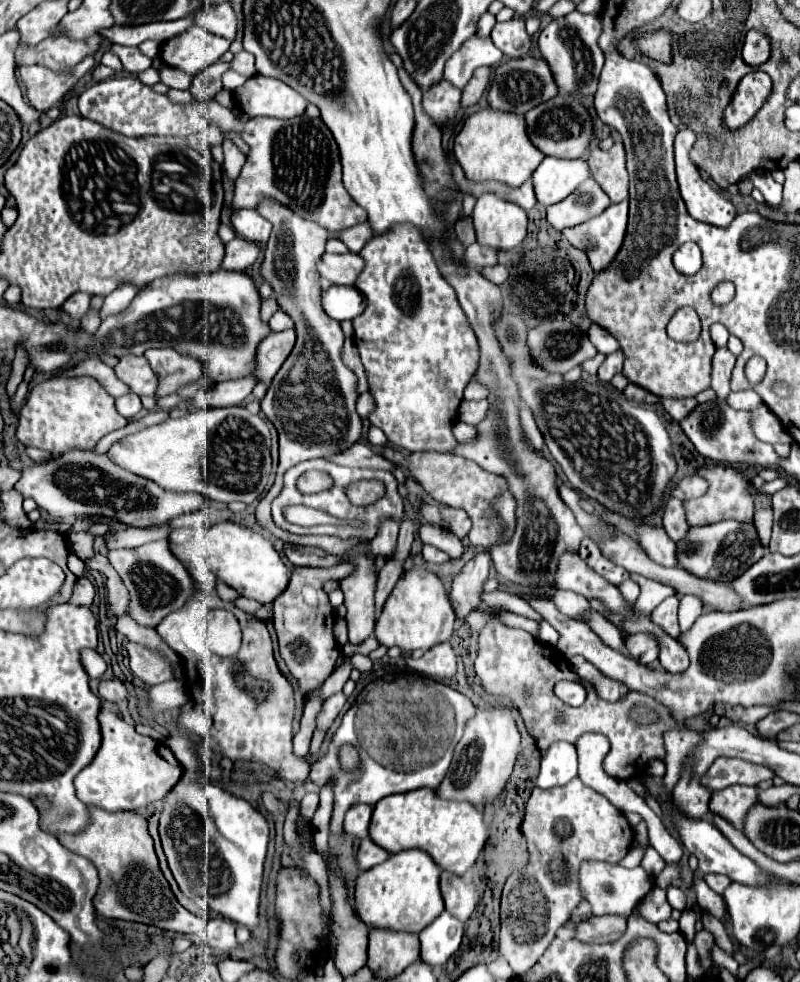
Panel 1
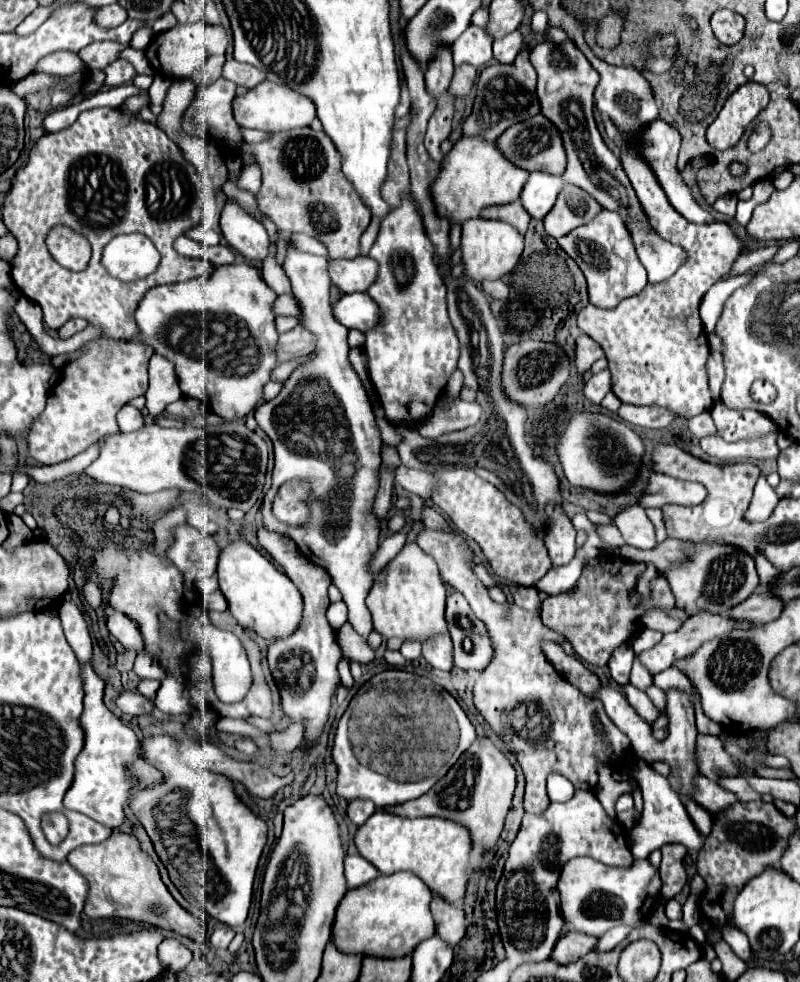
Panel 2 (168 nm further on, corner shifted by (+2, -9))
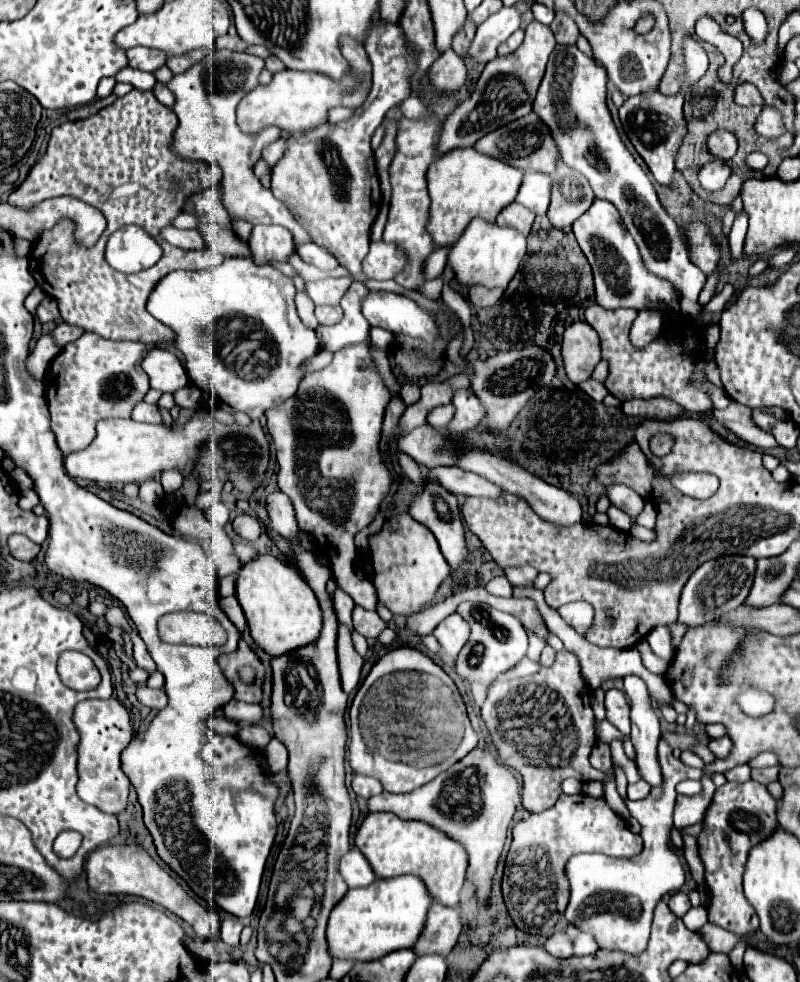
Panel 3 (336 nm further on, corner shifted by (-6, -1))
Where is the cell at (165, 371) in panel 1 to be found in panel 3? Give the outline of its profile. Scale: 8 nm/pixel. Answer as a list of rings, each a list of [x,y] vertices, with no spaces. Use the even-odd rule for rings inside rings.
[[[163,348],[151,350],[141,366],[151,380],[151,388],[155,388],[159,392],[173,394],[175,390],[189,384],[183,364],[169,350],[163,350]]]

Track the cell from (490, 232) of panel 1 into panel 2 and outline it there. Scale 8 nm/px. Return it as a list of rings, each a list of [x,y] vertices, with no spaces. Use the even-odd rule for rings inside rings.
[[[473,218],[463,222],[461,264],[463,264],[463,274],[473,282],[503,278],[515,268],[521,252],[523,252],[523,236],[515,232],[511,224],[503,224],[499,220],[483,220],[483,218]]]

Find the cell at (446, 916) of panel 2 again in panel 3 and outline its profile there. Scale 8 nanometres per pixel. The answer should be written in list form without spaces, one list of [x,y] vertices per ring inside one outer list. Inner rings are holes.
[[[433,902],[427,914],[427,926],[423,936],[415,944],[415,954],[443,954],[447,956],[463,930],[459,908],[447,908],[439,902]]]

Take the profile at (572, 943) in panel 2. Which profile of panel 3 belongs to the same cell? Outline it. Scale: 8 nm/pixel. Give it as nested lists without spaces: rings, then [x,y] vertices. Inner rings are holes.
[[[555,932],[545,942],[545,950],[555,958],[569,958],[573,954],[573,938],[567,932]]]

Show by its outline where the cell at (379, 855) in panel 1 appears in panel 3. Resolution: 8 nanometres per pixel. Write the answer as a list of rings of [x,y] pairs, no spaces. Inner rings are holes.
[[[351,848],[343,858],[341,858],[341,876],[347,880],[349,888],[361,888],[369,886],[371,882],[377,880],[377,874],[373,872],[371,864],[363,856],[361,850]]]

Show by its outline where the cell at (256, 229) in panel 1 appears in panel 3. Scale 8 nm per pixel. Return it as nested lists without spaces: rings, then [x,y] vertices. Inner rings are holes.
[[[253,226],[247,244],[255,264],[267,264],[271,260],[285,262],[287,256],[295,252],[293,236],[283,226]]]

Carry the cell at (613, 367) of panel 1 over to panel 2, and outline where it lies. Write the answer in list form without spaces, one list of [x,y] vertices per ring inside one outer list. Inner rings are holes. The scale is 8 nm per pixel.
[[[603,370],[599,374],[593,374],[585,382],[585,386],[583,386],[583,394],[585,394],[585,398],[591,404],[599,404],[609,390],[611,390],[611,374],[609,374],[609,370]]]

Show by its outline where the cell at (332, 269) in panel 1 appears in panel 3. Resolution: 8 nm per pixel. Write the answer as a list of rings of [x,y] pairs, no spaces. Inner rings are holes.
[[[371,242],[369,254],[363,260],[363,274],[371,280],[389,280],[403,268],[403,264],[405,258],[395,244]]]

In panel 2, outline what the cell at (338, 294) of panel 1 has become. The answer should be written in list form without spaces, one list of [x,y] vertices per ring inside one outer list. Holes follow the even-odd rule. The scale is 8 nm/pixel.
[[[345,294],[335,306],[333,306],[335,318],[345,326],[345,328],[355,328],[361,332],[367,332],[383,322],[381,308],[377,302],[367,294]]]

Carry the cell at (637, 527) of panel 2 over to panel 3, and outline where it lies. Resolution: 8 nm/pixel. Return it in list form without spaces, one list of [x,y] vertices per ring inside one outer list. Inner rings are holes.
[[[611,484],[607,488],[607,492],[609,492],[611,504],[615,504],[623,512],[627,512],[631,516],[631,520],[635,522],[637,516],[641,514],[641,510],[643,510],[643,506],[645,506],[645,500],[635,490],[631,490],[623,484]]]

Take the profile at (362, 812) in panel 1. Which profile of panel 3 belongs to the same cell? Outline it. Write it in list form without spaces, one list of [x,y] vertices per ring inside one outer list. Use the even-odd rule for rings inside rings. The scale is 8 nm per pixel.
[[[353,776],[351,788],[359,798],[365,798],[365,800],[369,800],[371,796],[377,796],[379,792],[383,792],[383,786],[379,784],[379,780],[369,778],[369,776]]]

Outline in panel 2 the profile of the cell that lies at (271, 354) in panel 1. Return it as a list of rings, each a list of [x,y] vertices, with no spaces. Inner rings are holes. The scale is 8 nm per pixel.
[[[299,322],[291,332],[279,336],[279,362],[287,362],[295,356],[303,356],[315,350],[315,336]]]

